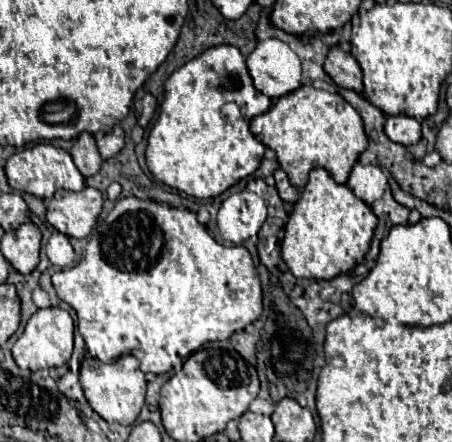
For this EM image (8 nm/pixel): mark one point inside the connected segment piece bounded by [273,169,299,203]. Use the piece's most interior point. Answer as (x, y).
(287, 192)

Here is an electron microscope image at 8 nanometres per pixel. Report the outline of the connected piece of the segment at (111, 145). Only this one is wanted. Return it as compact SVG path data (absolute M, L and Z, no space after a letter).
M121 125L113 127L111 133L105 133L105 135L97 137L97 147L99 147L103 159L109 159L109 157L117 155L123 149L123 145L125 145L125 139L123 139Z

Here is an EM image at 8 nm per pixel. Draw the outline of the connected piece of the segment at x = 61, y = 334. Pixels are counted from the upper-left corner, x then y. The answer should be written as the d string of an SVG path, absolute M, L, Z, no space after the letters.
M59 307L39 309L27 321L27 325L23 329L23 335L13 343L13 347L11 347L13 359L21 369L31 369L31 371L61 367L71 359L73 333L75 333L75 325L73 325L73 319L67 311L63 311Z

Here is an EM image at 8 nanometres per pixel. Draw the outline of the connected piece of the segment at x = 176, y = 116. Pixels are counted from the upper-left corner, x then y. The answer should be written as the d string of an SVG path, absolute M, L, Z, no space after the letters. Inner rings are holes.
M233 45L211 47L209 51L197 55L181 69L177 69L165 83L165 97L161 103L161 111L147 137L145 157L147 157L149 171L153 173L155 179L163 181L165 185L179 189L187 195L193 195L197 199L221 195L225 189L229 189L243 177L251 175L259 167L265 145L251 135L249 121L265 113L269 107L271 107L271 99L253 87L253 79L245 67L245 57L239 53L239 49ZM225 103L239 105L241 117L235 123L227 123L221 117L221 107Z

